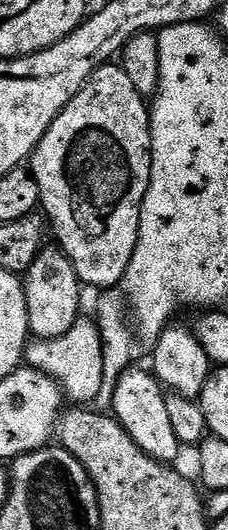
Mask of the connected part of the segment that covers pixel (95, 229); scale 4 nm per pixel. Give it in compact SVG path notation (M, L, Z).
M119 64L102 65L78 95L70 99L54 123L50 123L30 158L30 172L40 192L39 208L50 226L51 236L56 236L55 244L70 259L81 286L108 289L124 280L138 243L140 212L150 187L151 170L152 136L146 99Z

